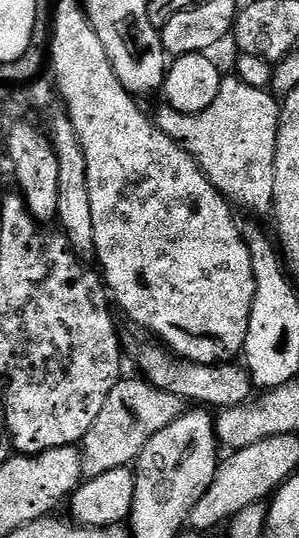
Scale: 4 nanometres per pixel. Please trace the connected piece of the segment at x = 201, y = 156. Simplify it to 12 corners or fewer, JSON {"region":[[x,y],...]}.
{"region":[[221,78],[156,126],[232,204],[269,214],[281,104]]}

